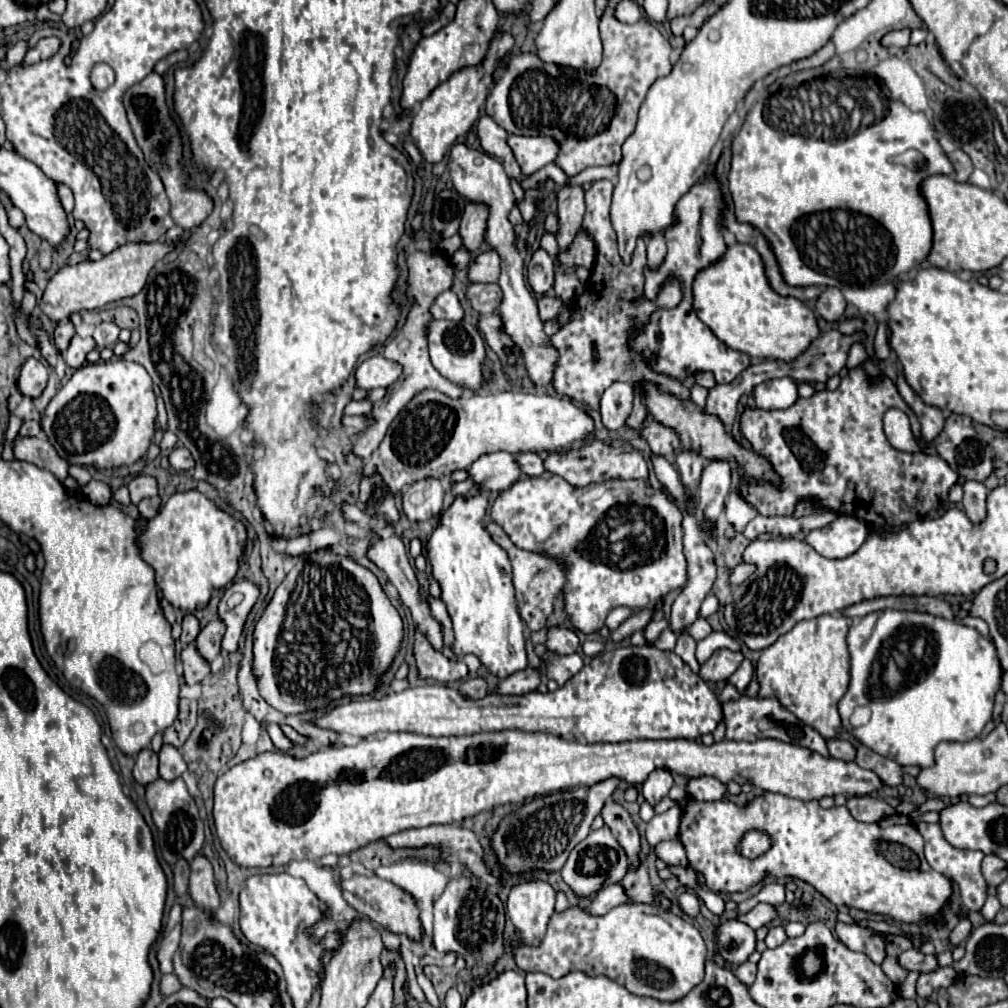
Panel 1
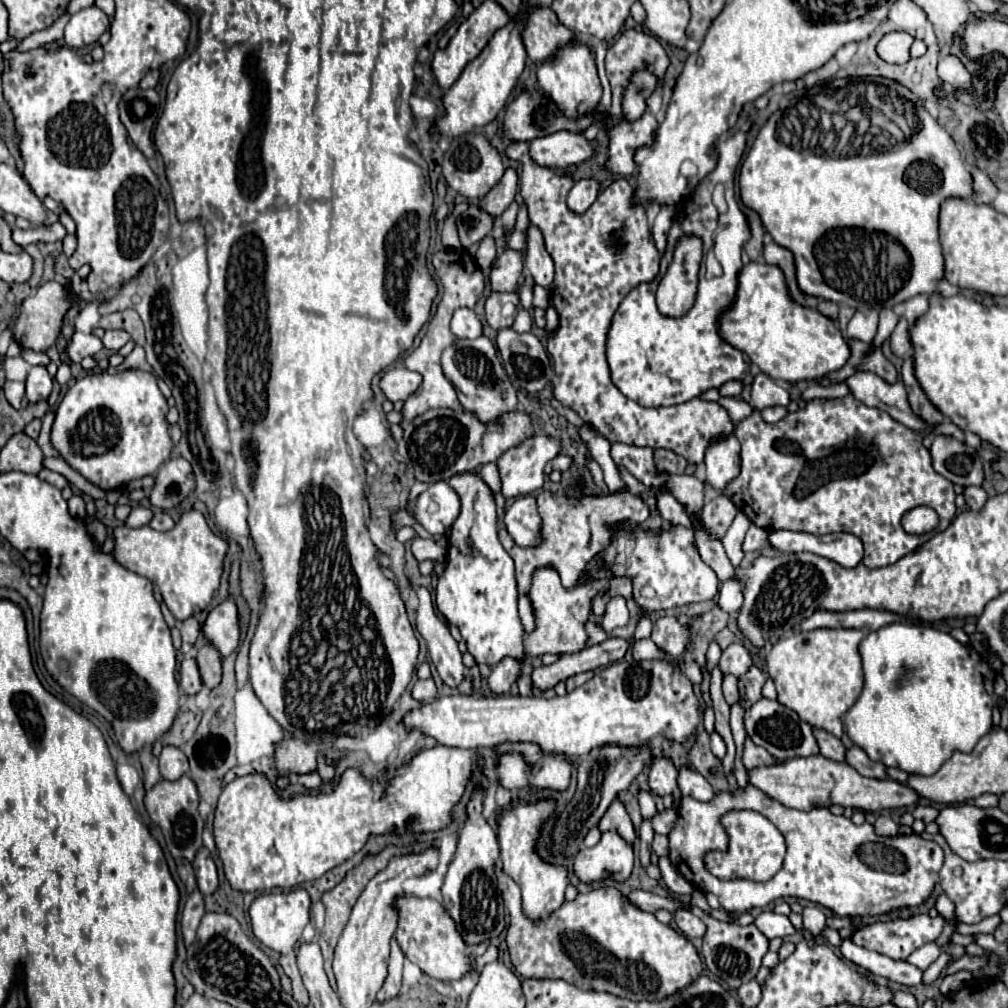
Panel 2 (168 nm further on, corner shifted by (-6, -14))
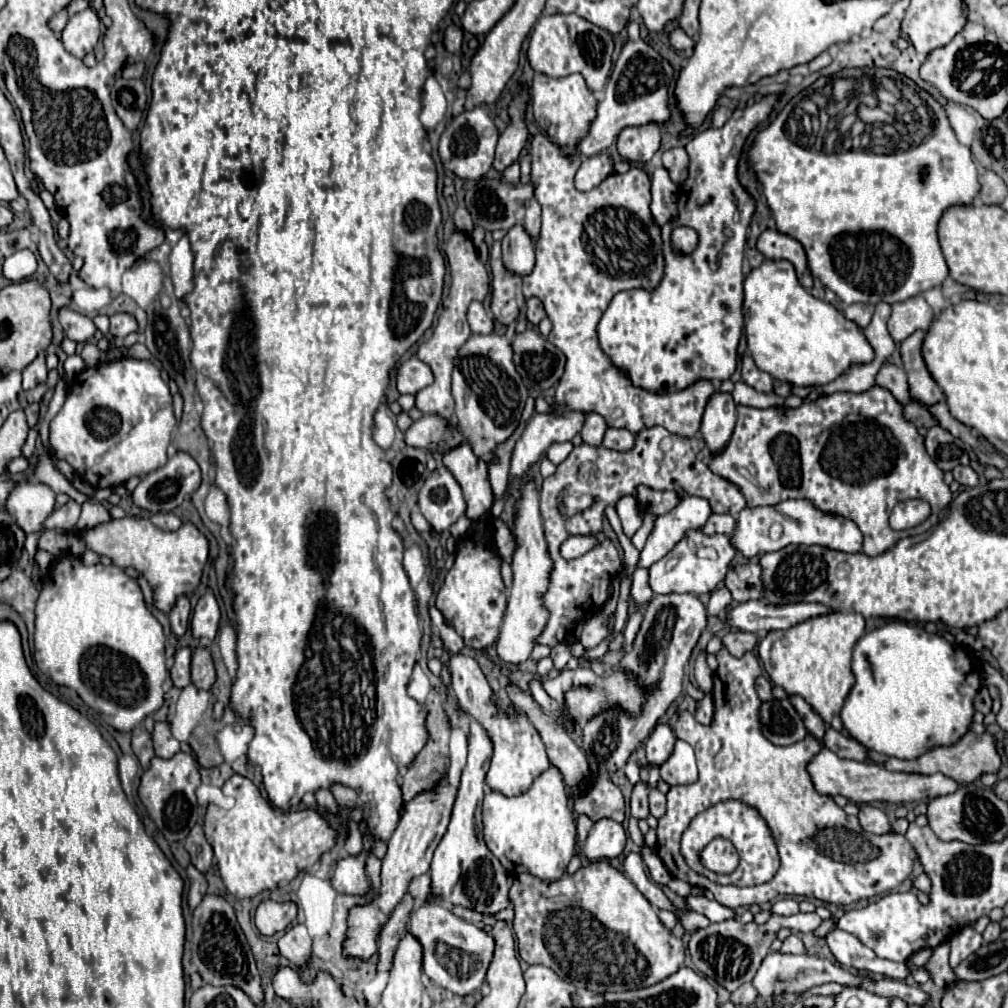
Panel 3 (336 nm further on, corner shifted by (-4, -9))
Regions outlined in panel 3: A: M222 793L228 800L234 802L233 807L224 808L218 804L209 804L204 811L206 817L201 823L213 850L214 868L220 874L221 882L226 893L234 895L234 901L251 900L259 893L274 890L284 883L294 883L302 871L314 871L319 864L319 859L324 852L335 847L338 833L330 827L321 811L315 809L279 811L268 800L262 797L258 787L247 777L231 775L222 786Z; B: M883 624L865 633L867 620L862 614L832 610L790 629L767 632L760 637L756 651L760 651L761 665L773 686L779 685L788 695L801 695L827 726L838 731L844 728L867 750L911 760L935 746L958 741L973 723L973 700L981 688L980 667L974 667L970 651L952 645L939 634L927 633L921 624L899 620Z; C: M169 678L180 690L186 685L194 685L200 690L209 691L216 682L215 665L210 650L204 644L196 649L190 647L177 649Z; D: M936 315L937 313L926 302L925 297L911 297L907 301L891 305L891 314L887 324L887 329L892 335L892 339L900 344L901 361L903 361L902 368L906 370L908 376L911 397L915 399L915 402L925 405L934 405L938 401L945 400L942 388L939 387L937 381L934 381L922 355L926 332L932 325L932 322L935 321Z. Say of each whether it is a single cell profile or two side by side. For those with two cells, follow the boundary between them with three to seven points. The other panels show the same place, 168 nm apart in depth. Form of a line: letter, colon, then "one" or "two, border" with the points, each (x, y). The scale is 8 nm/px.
A: one
B: two, border (865, 634), (852, 650), (850, 669), (854, 676), (853, 684), (839, 712), (843, 727)
C: two, border (193, 649), (190, 657), (191, 684)
D: two, border (926, 330), (917, 328), (899, 342)

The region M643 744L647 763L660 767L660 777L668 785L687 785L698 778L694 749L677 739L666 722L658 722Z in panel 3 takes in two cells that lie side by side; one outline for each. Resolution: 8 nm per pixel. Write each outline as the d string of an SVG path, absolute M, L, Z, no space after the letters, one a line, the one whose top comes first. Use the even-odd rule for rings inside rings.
M658 722L643 743L646 749L647 763L656 766L662 765L663 761L670 757L676 740L670 725L666 722Z
M677 739L670 757L659 765L660 777L668 785L687 785L698 778L695 752L686 741Z

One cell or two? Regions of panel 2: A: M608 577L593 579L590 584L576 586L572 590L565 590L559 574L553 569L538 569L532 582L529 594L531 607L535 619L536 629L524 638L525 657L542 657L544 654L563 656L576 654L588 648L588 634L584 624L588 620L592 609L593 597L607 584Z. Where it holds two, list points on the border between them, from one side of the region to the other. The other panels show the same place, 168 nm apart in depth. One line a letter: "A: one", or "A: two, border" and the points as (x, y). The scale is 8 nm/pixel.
A: one

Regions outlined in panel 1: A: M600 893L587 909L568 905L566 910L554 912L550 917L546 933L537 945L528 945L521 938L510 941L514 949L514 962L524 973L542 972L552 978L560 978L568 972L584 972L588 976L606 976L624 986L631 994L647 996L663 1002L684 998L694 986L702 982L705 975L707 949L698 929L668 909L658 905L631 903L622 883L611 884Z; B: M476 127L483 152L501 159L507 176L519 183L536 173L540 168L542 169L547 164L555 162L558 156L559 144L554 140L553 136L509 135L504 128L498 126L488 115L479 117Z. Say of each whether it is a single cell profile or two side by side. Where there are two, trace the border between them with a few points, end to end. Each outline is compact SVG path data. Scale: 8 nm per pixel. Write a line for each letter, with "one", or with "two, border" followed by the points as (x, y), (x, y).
A: two, border (630, 903), (620, 903), (602, 915), (594, 915), (586, 911)
B: two, border (509, 135), (506, 142), (521, 172), (526, 177)

